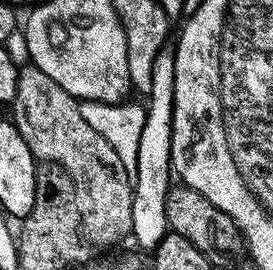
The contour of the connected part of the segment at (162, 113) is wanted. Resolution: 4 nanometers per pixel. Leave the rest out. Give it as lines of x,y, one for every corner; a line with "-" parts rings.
164,48
155,58
152,72
152,88
147,93
149,104
146,105
146,122
139,139
137,152
136,176
133,179
134,190
132,198
132,237
145,250
155,249
168,235
166,222
166,206
164,195
171,187
171,142
175,86
174,51

